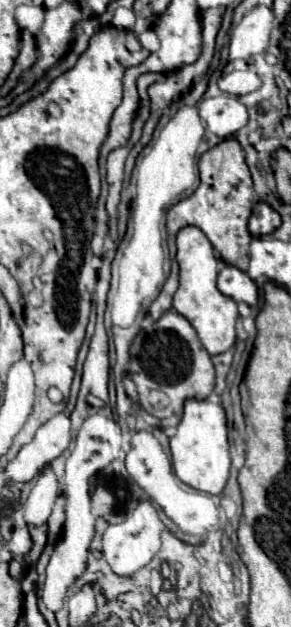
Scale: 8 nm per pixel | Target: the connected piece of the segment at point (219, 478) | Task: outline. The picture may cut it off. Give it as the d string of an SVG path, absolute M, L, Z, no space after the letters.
M188 399L188 403L184 405L182 421L176 427L174 437L170 439L170 453L174 473L178 475L180 481L210 495L222 493L230 471L230 453L228 453L226 415L216 399L206 401Z

